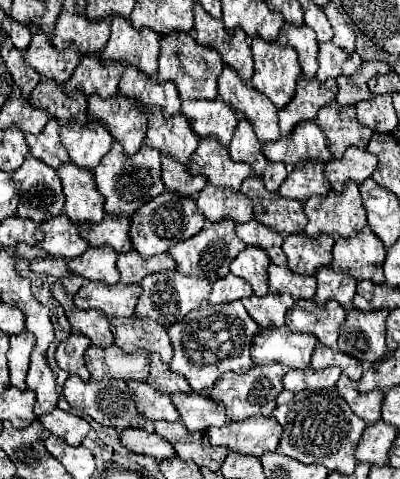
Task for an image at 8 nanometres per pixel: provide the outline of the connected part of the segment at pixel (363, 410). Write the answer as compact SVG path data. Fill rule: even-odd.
M342 375L336 383L336 389L340 391L340 395L346 399L346 403L350 405L350 409L366 423L376 423L380 419L380 403L384 393L382 391L370 391L370 393L358 393L350 379L346 375Z

